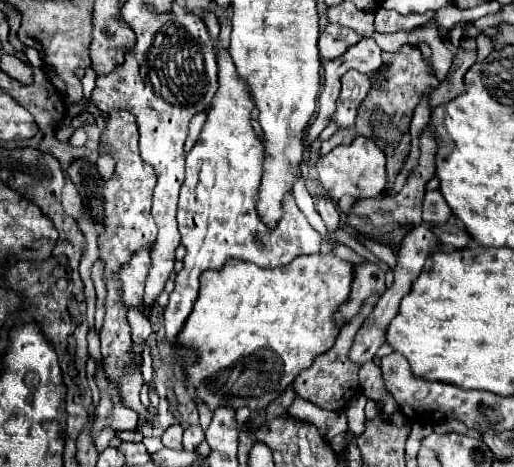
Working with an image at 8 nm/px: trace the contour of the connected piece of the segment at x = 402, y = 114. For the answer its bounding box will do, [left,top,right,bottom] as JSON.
[355,46,439,196]

